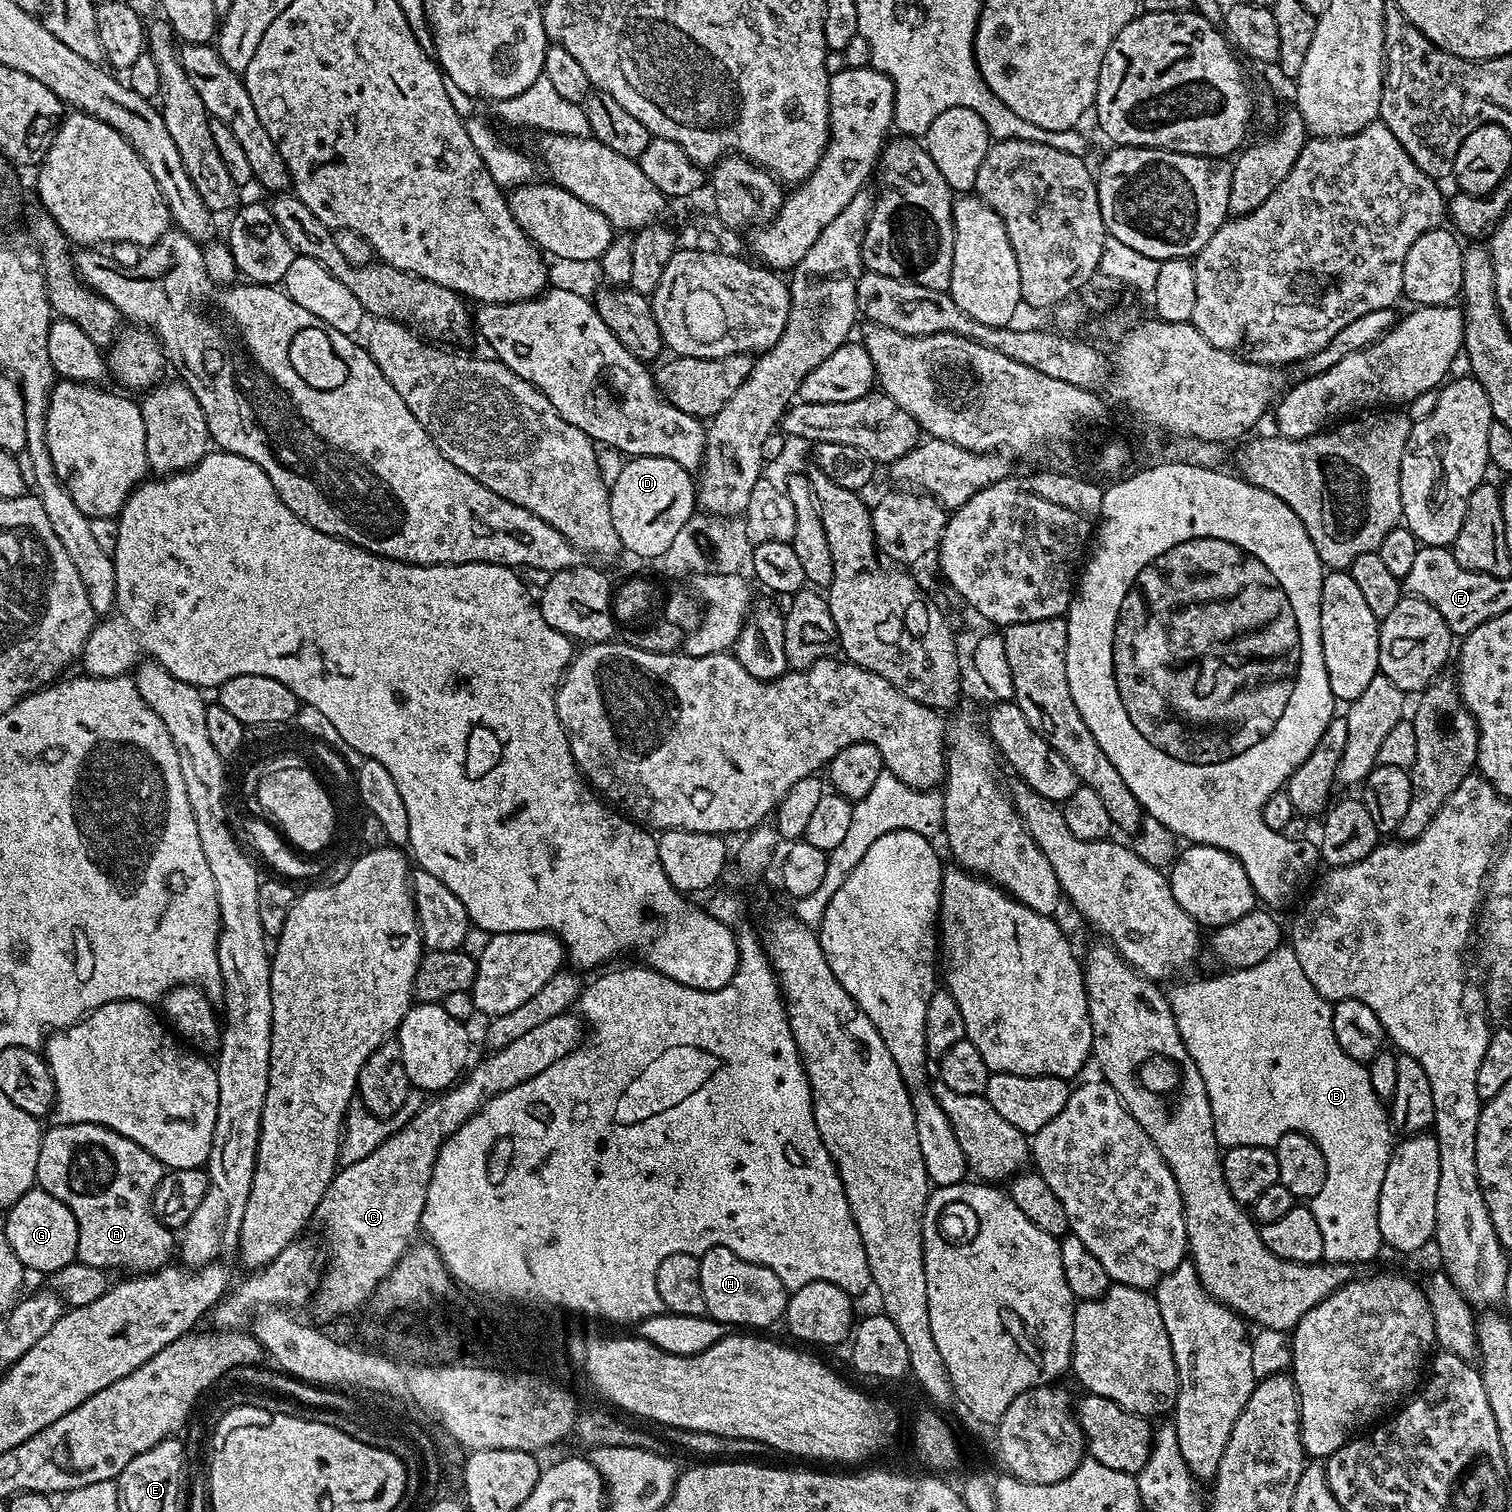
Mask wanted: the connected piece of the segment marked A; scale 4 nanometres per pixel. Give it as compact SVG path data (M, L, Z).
M57 1123L43 1133L38 1150L36 1184L58 1198L74 1214L78 1222L76 1260L86 1266L105 1270L125 1268L128 1274L147 1274L165 1267L174 1256L174 1232L152 1211L152 1199L166 1171L138 1142L110 1130L104 1124Z

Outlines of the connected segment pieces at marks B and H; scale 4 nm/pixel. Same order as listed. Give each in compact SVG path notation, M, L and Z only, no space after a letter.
M1282 946L1270 954L1270 958L1262 958L1258 966L1237 968L1229 971L1228 976L1216 976L1213 980L1200 980L1197 984L1180 984L1173 992L1167 993L1168 1004L1172 1007L1174 1022L1178 1026L1178 1034L1182 1034L1182 1042L1194 1058L1194 1066L1198 1066L1198 1074L1202 1074L1202 1082L1206 1086L1206 1098L1210 1098L1210 1114L1214 1118L1214 1134L1221 1149L1237 1148L1238 1145L1262 1146L1275 1149L1276 1144L1286 1132L1303 1132L1319 1146L1322 1158L1326 1158L1326 1182L1322 1182L1322 1190L1311 1197L1310 1207L1314 1218L1318 1222L1318 1230L1322 1230L1324 1243L1324 1260L1334 1264L1351 1264L1359 1266L1363 1260L1372 1260L1382 1251L1382 1243L1378 1228L1379 1190L1382 1189L1382 1180L1386 1175L1387 1163L1390 1162L1394 1147L1394 1129L1390 1123L1390 1112L1385 1101L1370 1084L1370 1074L1361 1061L1350 1058L1342 1046L1334 1038L1332 1025L1332 1004L1325 1000L1318 990L1306 978L1302 965L1290 946Z
M714 1244L700 1256L702 1294L706 1294L707 1315L720 1324L741 1324L744 1330L764 1330L779 1321L788 1309L789 1289L766 1266L738 1258L735 1247Z

